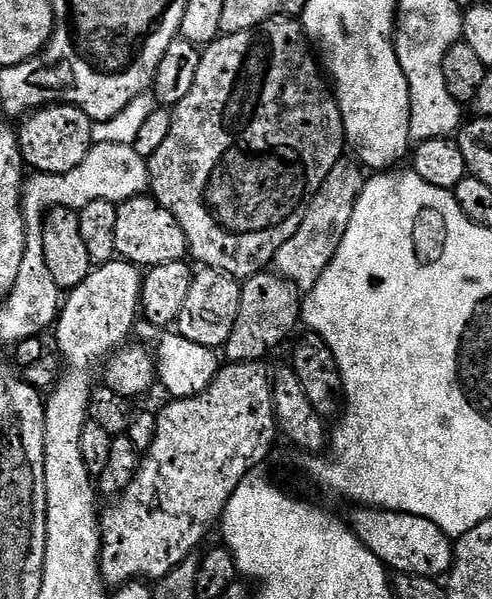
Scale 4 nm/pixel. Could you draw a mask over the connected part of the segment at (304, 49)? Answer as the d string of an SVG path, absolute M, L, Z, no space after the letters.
M276 21L271 24L276 26L268 25L267 31L254 35L257 44L253 44L250 50L257 54L257 60L269 70L269 80L265 88L265 106L247 106L249 120L255 120L247 132L247 144L257 150L297 148L307 160L311 174L309 188L311 192L318 193L333 166L345 158L343 150L347 137L343 131L343 111L339 109L302 29L298 25L290 26L287 22L290 21Z

